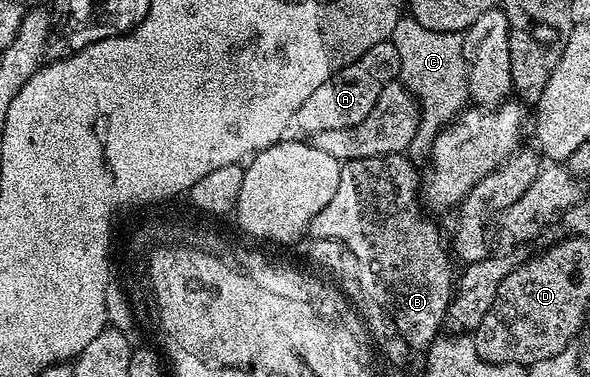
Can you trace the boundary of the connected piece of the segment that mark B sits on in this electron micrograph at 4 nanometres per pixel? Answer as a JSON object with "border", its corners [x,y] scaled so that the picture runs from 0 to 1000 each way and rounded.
{"border":[[[678,406],[585,430],[576,454],[569,517],[563,517],[556,549],[549,549],[549,560],[529,581],[524,626],[536,639],[569,634],[583,645],[597,676],[603,676],[603,753],[644,817],[661,828],[675,891],[690,907],[697,928],[707,931],[734,915],[751,881],[749,851],[753,862],[766,796],[766,735],[763,745],[763,682],[756,674],[749,618],[736,599],[734,581],[722,576],[724,557],[712,520],[712,459],[708,469],[700,432],[693,414]]]}

